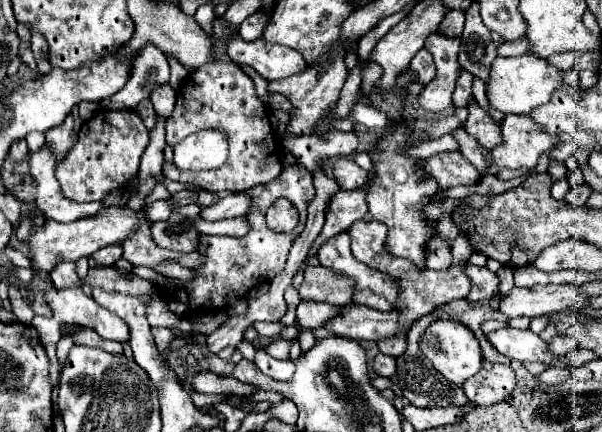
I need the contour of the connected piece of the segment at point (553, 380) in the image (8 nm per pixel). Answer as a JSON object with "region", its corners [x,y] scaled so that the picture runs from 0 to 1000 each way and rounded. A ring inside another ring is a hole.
{"region":[[[914,847],[914,852],[907,852],[900,866],[894,866],[890,875],[894,875],[897,884],[904,884],[904,889],[917,894],[917,889],[934,889],[934,884],[940,884],[944,875],[950,875],[950,866],[947,866],[947,856],[944,856],[944,852]]]}

